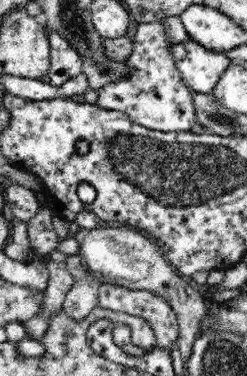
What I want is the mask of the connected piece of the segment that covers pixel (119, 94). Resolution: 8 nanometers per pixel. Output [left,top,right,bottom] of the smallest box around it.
[97,22,196,132]

